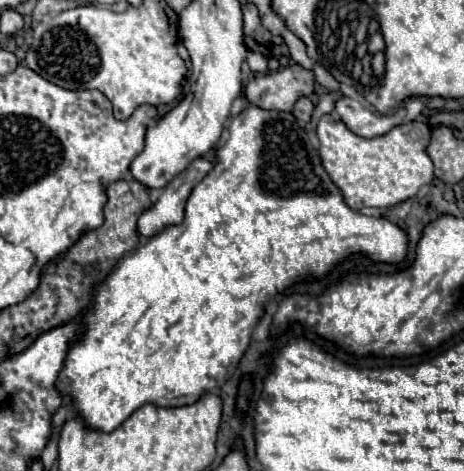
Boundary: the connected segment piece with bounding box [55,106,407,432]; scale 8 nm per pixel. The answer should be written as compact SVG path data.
M247 106L239 116L233 118L233 122L229 126L229 140L225 142L225 146L221 146L217 150L217 162L215 162L213 170L193 188L193 192L187 200L187 206L185 206L183 222L177 226L165 228L163 232L151 236L147 242L143 242L133 252L125 254L125 258L121 258L121 262L117 262L117 266L111 270L109 278L105 278L105 282L101 282L101 286L97 286L91 306L81 316L83 334L69 346L65 366L61 370L61 374L67 376L71 380L71 384L55 386L55 388L63 398L69 400L69 404L73 406L73 414L77 418L85 420L87 428L101 430L101 432L113 432L137 408L141 408L143 404L149 404L149 402L155 406L161 406L161 408L177 408L177 406L193 404L203 394L215 392L217 388L221 388L227 382L225 376L235 372L243 352L249 346L253 328L257 326L259 318L263 316L263 306L267 300L271 300L275 294L283 292L287 286L291 286L307 276L327 274L339 260L347 258L353 252L365 252L375 262L397 264L407 254L407 234L399 226L391 224L385 218L363 216L345 204L343 194L327 176L305 130L299 126L299 122L293 118L291 112L275 112L275 110L261 110L259 106Z

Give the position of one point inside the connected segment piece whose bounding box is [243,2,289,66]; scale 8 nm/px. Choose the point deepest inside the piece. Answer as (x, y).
(258, 39)

